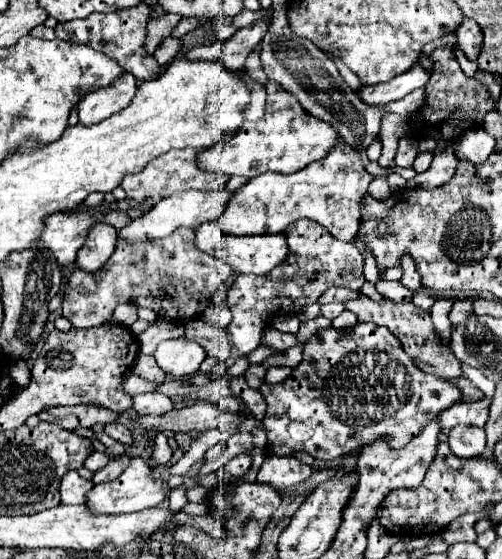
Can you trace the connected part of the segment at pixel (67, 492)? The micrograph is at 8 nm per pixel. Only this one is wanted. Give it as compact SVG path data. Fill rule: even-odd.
M77 471L65 473L63 479L61 479L61 485L59 485L61 503L65 503L65 505L81 505L81 503L85 503L85 495L87 495L87 491L91 487L93 487L93 483L81 479Z

